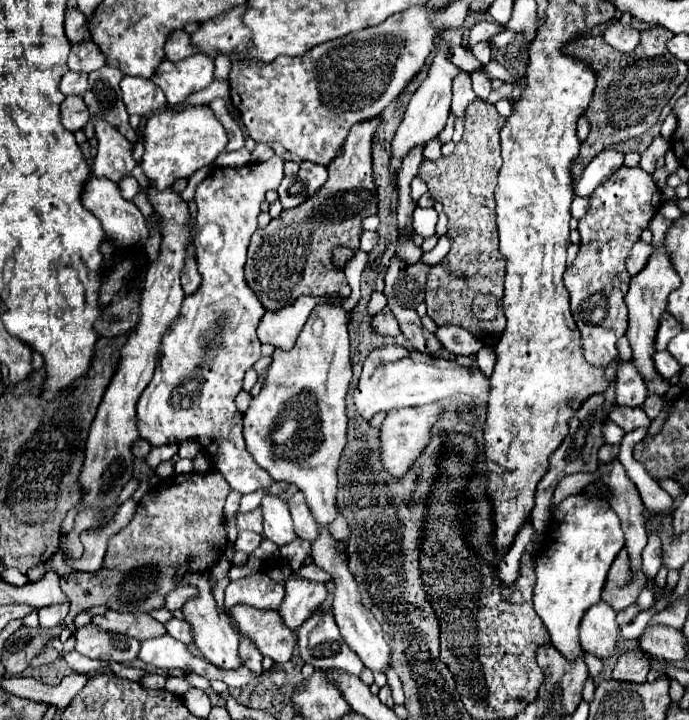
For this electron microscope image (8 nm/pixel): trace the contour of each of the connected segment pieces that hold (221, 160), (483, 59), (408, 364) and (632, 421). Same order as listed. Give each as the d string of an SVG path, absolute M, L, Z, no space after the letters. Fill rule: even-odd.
M246 147L238 149L238 151L224 149L216 157L214 163L216 163L216 167L244 167L244 163L250 163L250 151Z
M482 41L474 46L472 53L482 65L486 65L491 60L491 48L486 41Z
M388 343L374 349L366 357L358 387L354 391L354 405L362 419L370 419L378 411L418 407L452 397L456 393L466 393L476 401L484 401L488 397L488 387L488 377L478 369L466 369L460 367L456 361L446 361L418 351L408 353L406 347L398 343Z
M614 405L612 411L608 413L608 417L620 425L626 433L634 431L636 427L648 427L650 419L646 417L646 413L640 407L626 407L626 405Z

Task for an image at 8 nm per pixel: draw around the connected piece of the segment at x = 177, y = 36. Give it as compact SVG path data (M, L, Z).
M174 31L164 45L164 53L166 53L168 61L180 61L198 51L200 51L198 47L192 47L190 35L186 31Z

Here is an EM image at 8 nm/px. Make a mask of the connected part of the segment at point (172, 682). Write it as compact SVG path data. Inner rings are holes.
M168 676L166 679L165 689L175 695L182 695L192 686L181 677Z

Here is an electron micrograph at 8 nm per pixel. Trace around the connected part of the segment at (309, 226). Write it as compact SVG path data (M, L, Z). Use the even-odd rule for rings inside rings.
M378 119L356 123L344 143L344 151L328 163L328 181L320 191L308 197L294 209L284 209L280 217L272 219L268 227L258 229L252 237L252 257L250 265L246 267L246 279L258 299L264 303L266 309L276 311L288 303L292 303L300 295L320 295L320 293L340 293L340 297L350 295L350 287L346 277L340 269L332 265L332 247L334 245L348 245L358 249L358 239L362 231L362 219L366 215L376 213L376 187L372 183L372 133L378 127Z

